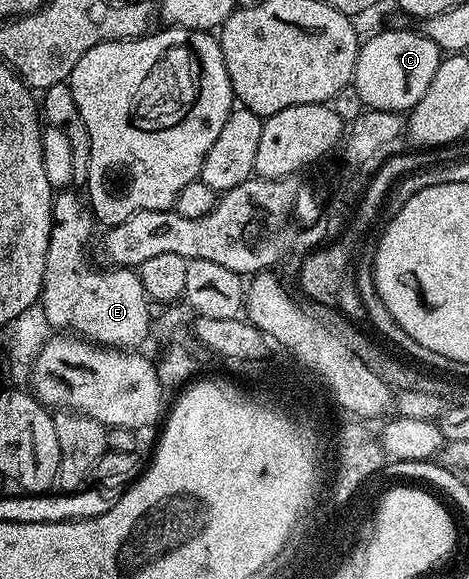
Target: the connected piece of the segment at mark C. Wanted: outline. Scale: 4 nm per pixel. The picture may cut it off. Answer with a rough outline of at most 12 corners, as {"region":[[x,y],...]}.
{"region":[[382,30],[359,45],[363,107],[409,112],[444,54],[426,34]]}

